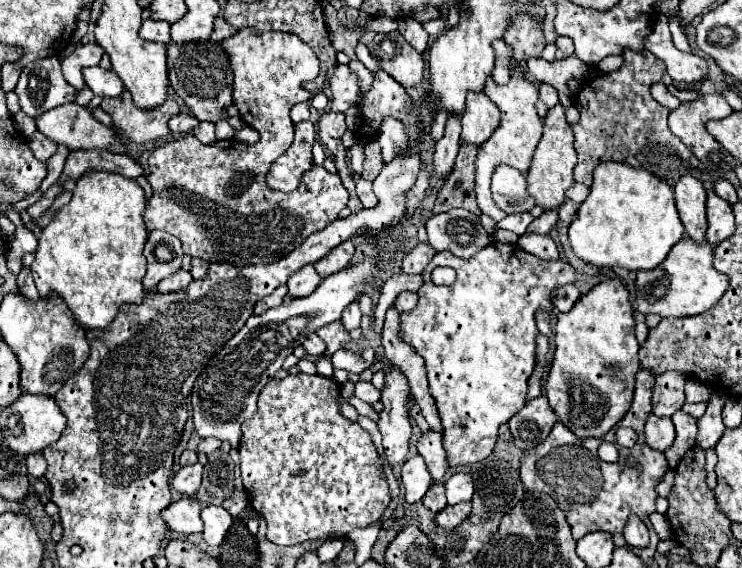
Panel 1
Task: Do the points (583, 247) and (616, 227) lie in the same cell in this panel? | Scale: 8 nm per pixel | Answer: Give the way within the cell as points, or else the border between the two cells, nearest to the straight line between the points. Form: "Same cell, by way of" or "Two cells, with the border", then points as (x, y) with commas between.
Same cell, by way of (598, 236)

